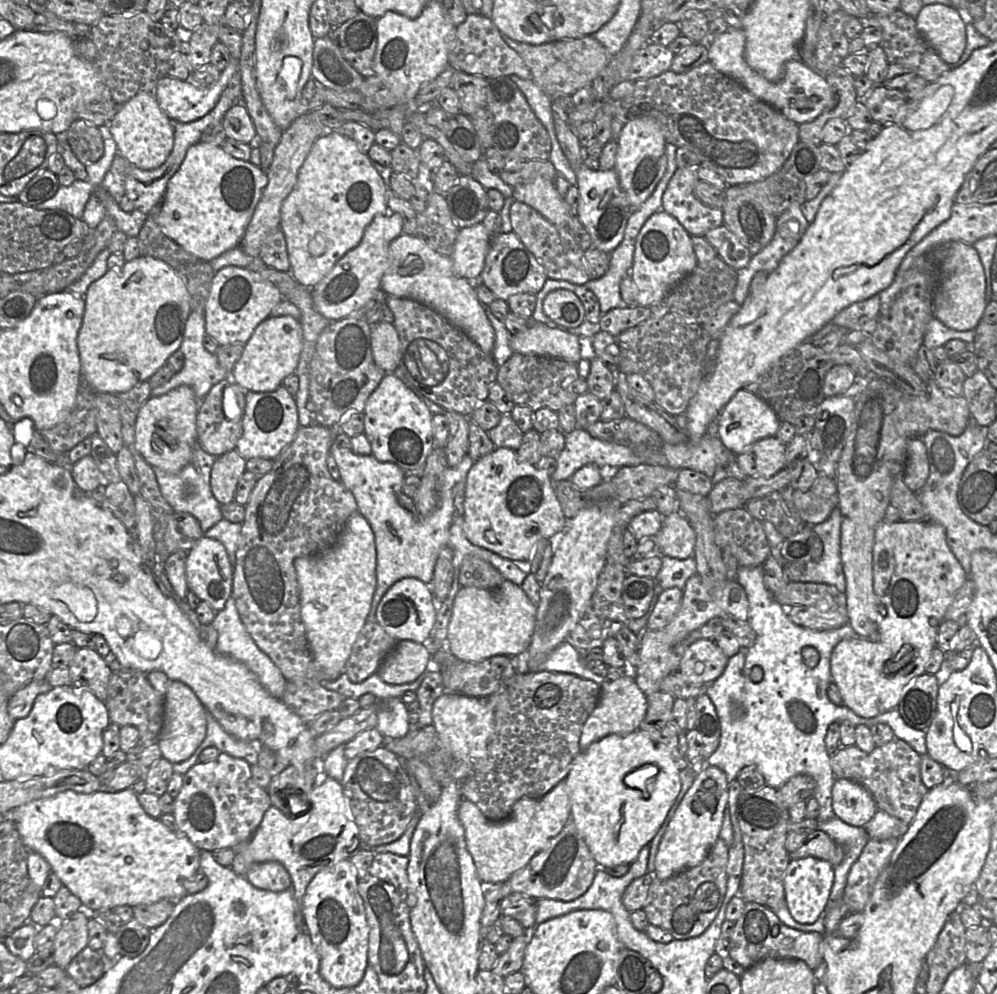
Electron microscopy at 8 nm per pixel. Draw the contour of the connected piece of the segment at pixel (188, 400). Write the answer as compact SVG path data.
M181 385L168 393L150 397L141 407L135 425L135 448L153 468L177 473L192 458L197 443L198 401L191 387Z

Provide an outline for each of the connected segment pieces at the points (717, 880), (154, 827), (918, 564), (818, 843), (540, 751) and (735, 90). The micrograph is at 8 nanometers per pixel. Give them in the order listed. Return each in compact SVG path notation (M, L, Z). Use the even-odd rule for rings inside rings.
M719 837L710 849L707 857L698 866L687 869L686 871L668 879L654 877L649 889L647 901L643 907L649 924L668 931L675 940L694 938L705 932L715 919L724 900L727 884L727 861L728 849L724 841Z
M131 788L119 792L98 791L91 794L80 794L74 791L65 791L55 796L33 801L31 803L19 806L3 817L3 820L13 821L23 844L30 852L36 852L47 860L52 872L61 880L63 886L67 887L82 903L82 908L89 913L100 910L112 910L121 905L135 907L138 905L148 905L160 900L169 900L178 902L188 895L184 887L184 882L194 876L199 871L200 850L188 839L188 837L178 831L169 830L158 819L151 818L142 808L138 801L137 794Z
M928 519L896 523L883 520L877 525L873 548L873 587L880 602L880 639L876 642L861 638L843 639L833 649L830 658L832 683L838 687L844 706L863 718L897 708L910 682L926 672L939 626L966 579L967 574L950 549L942 525Z
M817 829L807 835L797 850L789 854L790 860L814 857L828 861L834 867L842 862L844 856L843 847L833 841L827 833Z
M529 671L516 673L503 681L491 696L495 728L486 754L461 782L463 799L473 802L491 821L506 819L515 803L524 797L540 798L564 781L574 760L581 753L580 737L583 726L596 708L601 685L571 673Z
M710 62L686 73L676 73L670 69L659 76L637 80L634 82L633 94L621 100L607 99L576 106L571 113L567 113L572 127L576 130L583 122L593 121L604 103L614 107L614 118L623 123L640 116L656 119L667 143L694 152L700 163L719 174L728 186L758 182L776 173L800 140L797 123L716 70Z

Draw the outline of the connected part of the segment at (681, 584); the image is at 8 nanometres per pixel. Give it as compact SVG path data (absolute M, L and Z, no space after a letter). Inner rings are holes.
M666 555L660 556L662 565L654 582L660 583L663 589L679 588L683 591L687 580L697 574L697 564L694 557L684 560Z

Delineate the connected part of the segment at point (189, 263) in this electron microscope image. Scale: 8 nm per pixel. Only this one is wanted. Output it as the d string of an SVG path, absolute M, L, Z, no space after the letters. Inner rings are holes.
M161 202L155 205L147 214L148 218L139 232L138 241L141 255L161 260L172 267L180 275L186 285L190 296L191 310L204 314L206 300L209 296L212 280L216 272L210 266L210 263L202 261L185 251L161 230L155 222L155 217L160 209Z

